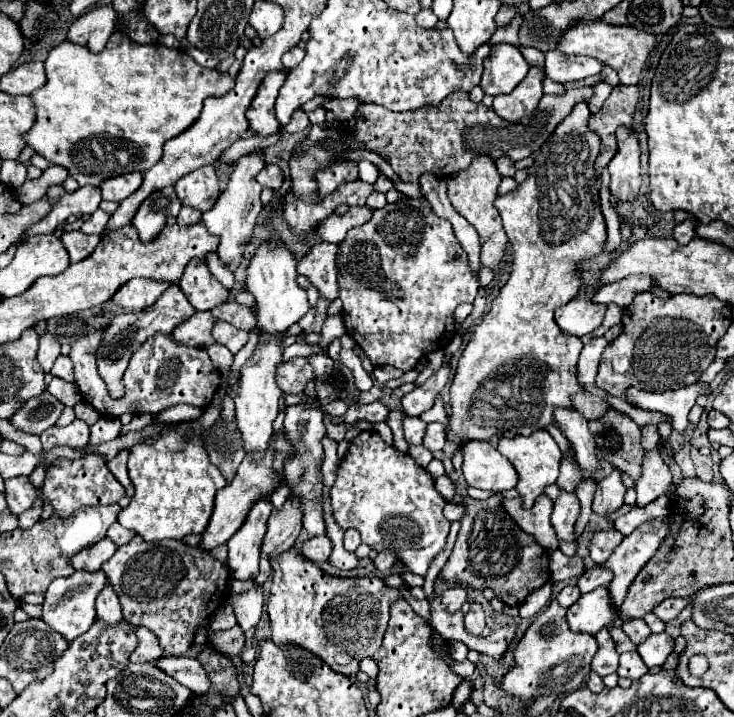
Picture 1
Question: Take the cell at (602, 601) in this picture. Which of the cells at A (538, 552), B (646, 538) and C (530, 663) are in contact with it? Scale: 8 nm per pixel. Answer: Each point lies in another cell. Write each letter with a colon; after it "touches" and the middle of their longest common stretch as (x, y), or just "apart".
A: apart
B: touches (612, 599)
C: touches (573, 630)

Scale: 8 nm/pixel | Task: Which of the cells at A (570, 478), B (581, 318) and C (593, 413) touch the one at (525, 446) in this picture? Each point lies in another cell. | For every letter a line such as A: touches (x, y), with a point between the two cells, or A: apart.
A: touches (559, 469)
B: apart
C: apart

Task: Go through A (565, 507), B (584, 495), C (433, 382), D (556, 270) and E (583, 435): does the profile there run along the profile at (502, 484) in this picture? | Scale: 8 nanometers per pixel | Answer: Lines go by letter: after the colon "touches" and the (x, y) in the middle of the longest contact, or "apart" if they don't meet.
A: apart
B: apart
C: apart
D: touches (474, 439)
E: apart

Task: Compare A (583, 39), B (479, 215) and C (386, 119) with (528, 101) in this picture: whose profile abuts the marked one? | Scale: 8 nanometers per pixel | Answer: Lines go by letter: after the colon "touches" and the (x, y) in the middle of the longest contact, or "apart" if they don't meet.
A: apart
B: apart
C: touches (502, 117)

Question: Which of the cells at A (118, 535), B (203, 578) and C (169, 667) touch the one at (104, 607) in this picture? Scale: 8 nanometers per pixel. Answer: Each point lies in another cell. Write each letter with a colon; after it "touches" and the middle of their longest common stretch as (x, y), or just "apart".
A: apart
B: touches (118, 599)
C: apart

